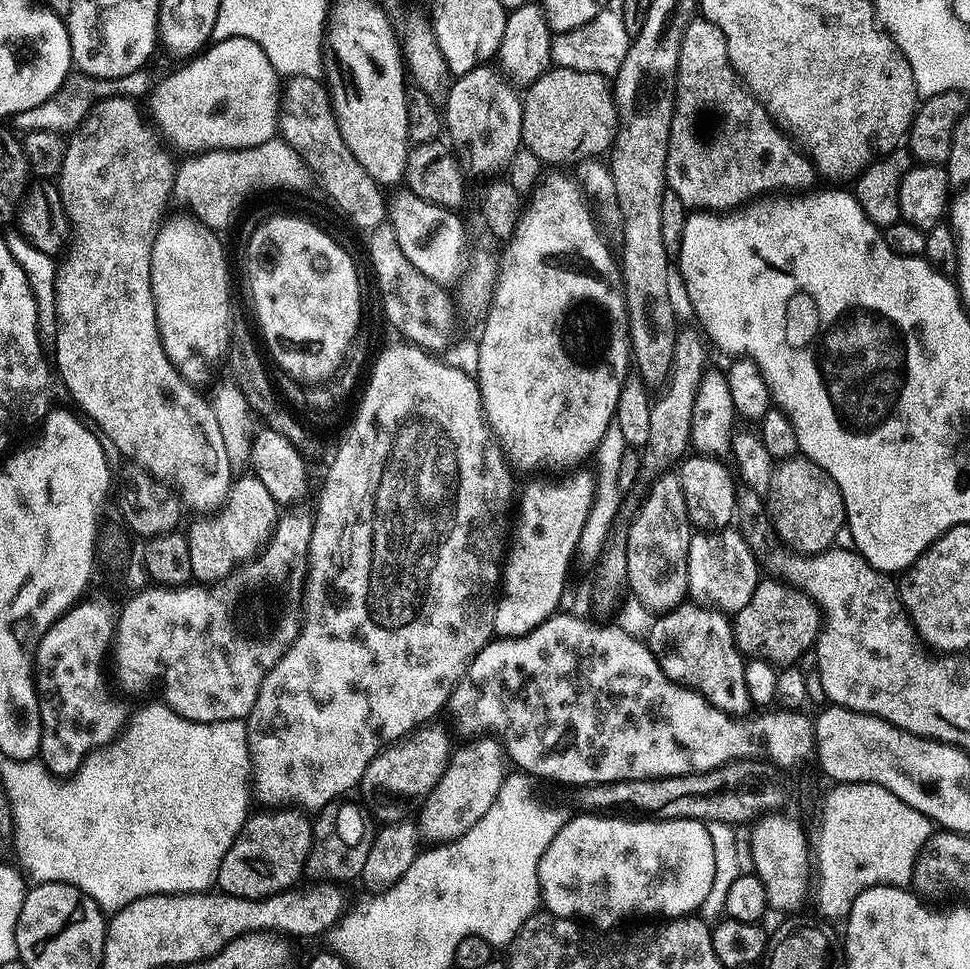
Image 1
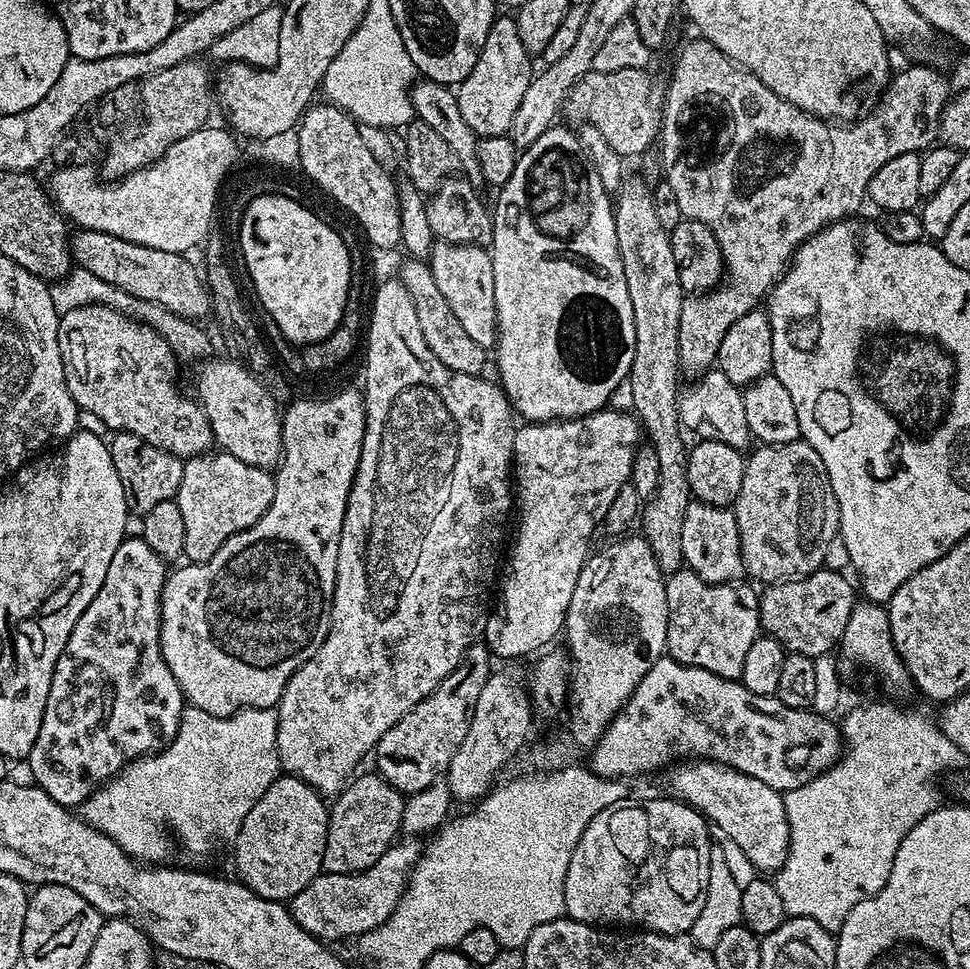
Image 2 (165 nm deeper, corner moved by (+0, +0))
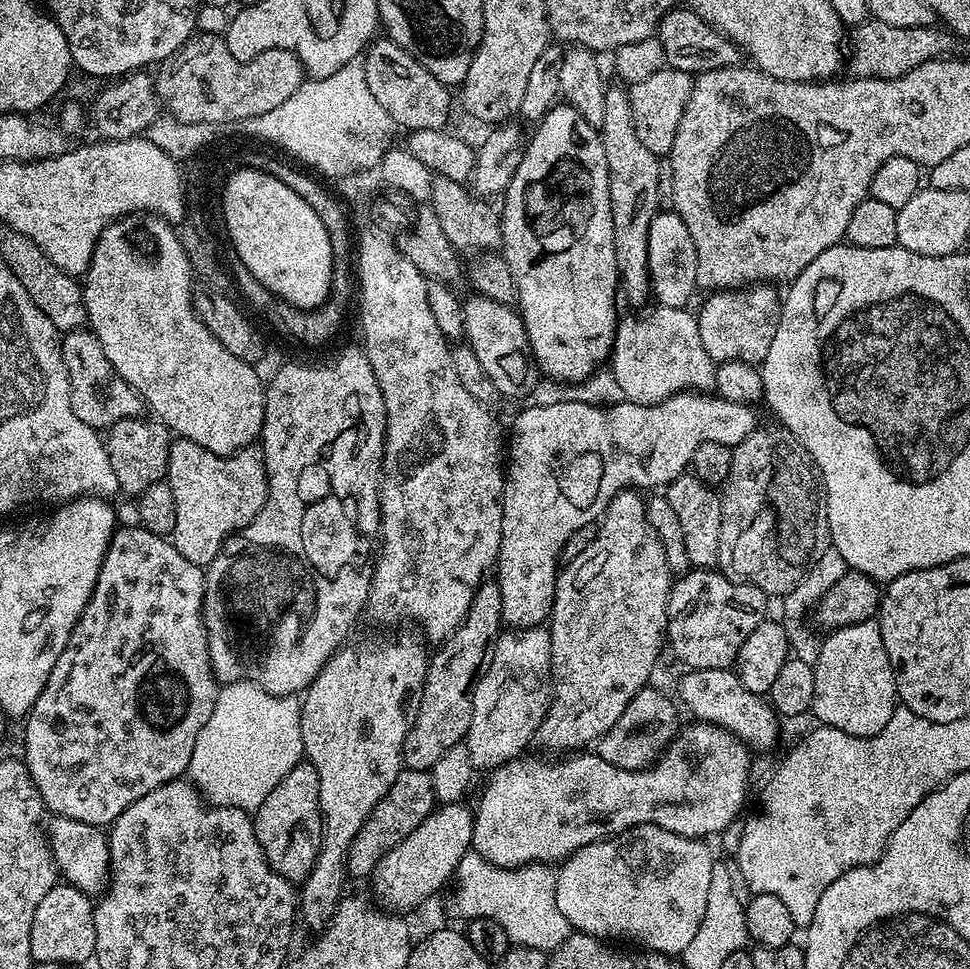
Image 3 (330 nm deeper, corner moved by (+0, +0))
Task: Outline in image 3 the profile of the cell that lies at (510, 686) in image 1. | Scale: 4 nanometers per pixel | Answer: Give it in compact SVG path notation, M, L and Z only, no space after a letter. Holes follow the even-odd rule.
M719 668L718 670L688 670L680 680L680 696L684 704L693 712L697 721L724 728L730 734L747 744L753 753L768 752L780 736L781 717L763 695L746 690L735 671Z

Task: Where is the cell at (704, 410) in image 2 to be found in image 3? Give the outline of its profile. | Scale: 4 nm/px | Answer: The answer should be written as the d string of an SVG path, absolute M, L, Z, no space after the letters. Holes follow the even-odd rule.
M653 307L648 317L628 316L616 326L616 342L612 347L610 371L622 386L622 394L629 404L660 404L666 398L675 396L677 392L699 392L708 394L716 387L717 361L706 354L706 346L702 346L702 334L698 334L696 316L687 307Z

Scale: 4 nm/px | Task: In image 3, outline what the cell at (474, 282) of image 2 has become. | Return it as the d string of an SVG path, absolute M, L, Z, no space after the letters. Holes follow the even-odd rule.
M472 294L469 300L465 299L463 306L464 334L467 347L474 350L474 355L478 357L478 363L482 365L482 370L486 370L486 374L490 374L490 382L494 382L501 397L524 395L527 397L532 394L538 381L538 369L536 361L532 358L532 348L528 345L528 335L519 311L515 307L499 304L479 294Z

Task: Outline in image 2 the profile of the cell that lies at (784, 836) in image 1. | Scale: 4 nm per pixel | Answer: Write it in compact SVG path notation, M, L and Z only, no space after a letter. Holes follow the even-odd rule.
M692 758L677 763L663 773L664 784L675 799L699 810L724 836L736 843L736 848L757 868L760 874L775 874L786 862L790 850L790 826L781 793L766 782L750 778L725 764L707 758Z

